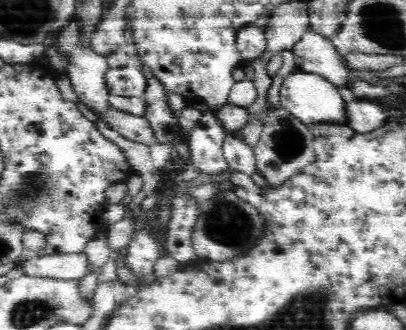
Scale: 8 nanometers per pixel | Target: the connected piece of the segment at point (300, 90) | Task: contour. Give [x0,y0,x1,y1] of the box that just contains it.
[279,73,346,126]

